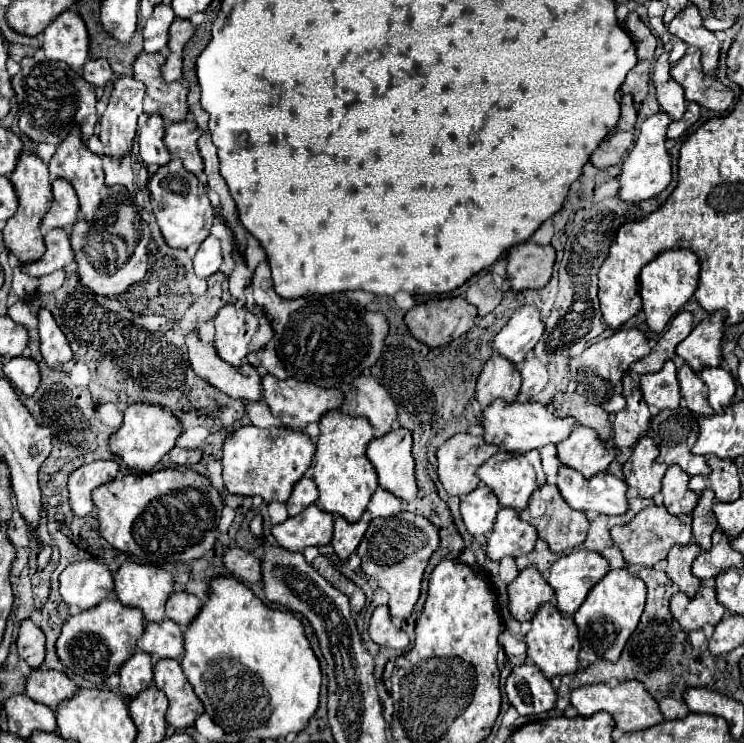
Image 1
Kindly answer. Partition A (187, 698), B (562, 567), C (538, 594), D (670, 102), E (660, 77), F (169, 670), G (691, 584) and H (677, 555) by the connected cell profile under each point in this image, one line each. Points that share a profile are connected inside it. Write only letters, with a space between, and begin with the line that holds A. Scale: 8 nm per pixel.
A F
B
C
D E
G H

